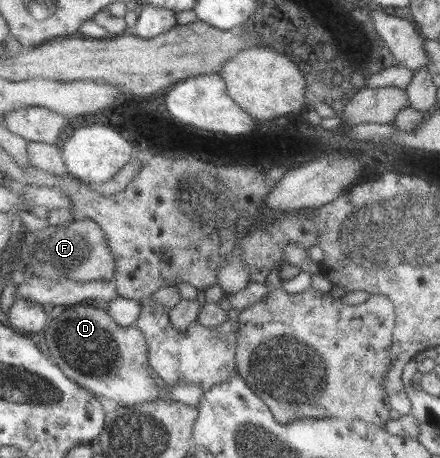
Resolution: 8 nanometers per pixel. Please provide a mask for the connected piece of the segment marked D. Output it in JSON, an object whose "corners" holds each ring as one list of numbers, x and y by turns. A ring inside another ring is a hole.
{"corners":[[73,305,64,308,54,320,48,322,43,341,50,353,48,357,60,368,66,378,98,398,113,400,118,405,130,406,147,403,158,398,159,387,148,371,147,348,142,332,134,326,119,326,112,321,106,310,92,306]]}

